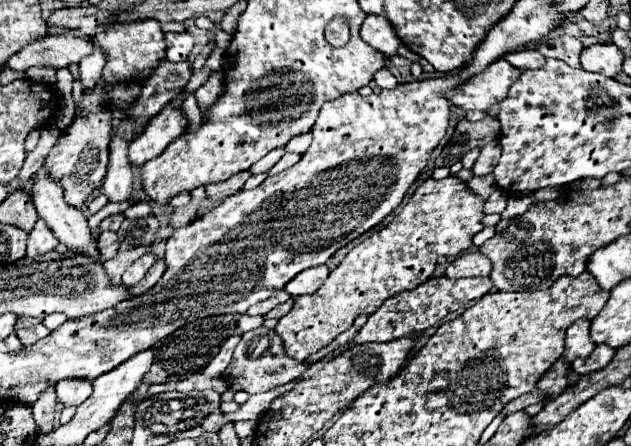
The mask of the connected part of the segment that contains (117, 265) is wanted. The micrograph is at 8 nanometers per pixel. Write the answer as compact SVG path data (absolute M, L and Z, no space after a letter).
M141 245L141 247L135 247L135 249L131 249L131 251L119 253L117 257L109 259L109 261L105 263L105 269L107 269L111 281L113 281L113 283L115 283L115 281L121 283L121 275L123 275L123 271L125 271L137 257L141 257L141 255L147 253L147 251L153 251L153 245L149 245L149 247Z

